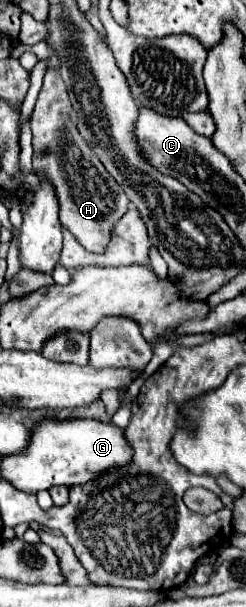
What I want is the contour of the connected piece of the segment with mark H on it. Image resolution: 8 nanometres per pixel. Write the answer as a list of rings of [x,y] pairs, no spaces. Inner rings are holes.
[[[49,67],[43,79],[43,87],[41,93],[37,97],[37,105],[31,117],[31,131],[33,131],[33,167],[35,171],[45,171],[47,177],[51,179],[51,183],[57,189],[57,197],[59,197],[59,219],[63,223],[63,227],[67,227],[75,239],[89,251],[93,253],[103,253],[103,249],[107,249],[107,241],[111,239],[111,229],[115,227],[115,221],[119,221],[119,217],[123,217],[123,213],[127,213],[127,195],[123,193],[123,187],[107,173],[107,169],[101,165],[101,161],[95,157],[95,153],[91,151],[91,147],[87,147],[85,139],[79,137],[79,131],[75,127],[75,123],[71,121],[71,103],[67,97],[67,87],[63,83],[63,79],[59,77],[57,69]],[[45,147],[51,149],[51,153],[43,155]]]

